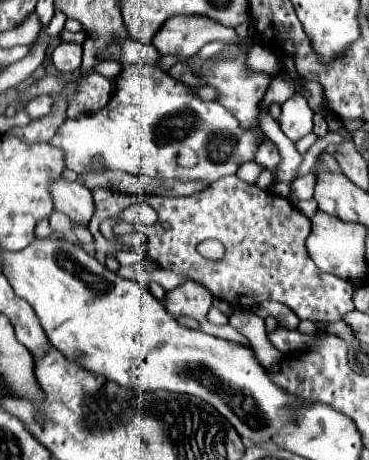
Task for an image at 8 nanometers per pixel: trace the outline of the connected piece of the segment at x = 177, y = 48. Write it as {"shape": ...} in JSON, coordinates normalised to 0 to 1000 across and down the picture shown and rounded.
{"shape":[[[463,35],[458,43],[447,43],[442,61],[420,74],[415,100],[431,109],[431,117],[474,117],[491,130],[528,122],[556,96],[577,91],[577,87],[599,87],[599,91],[626,91],[642,87],[642,70],[626,61],[610,61],[604,52],[572,43],[566,35]]]}

